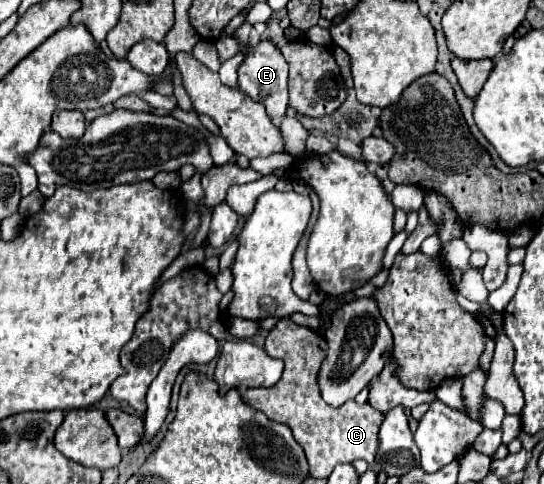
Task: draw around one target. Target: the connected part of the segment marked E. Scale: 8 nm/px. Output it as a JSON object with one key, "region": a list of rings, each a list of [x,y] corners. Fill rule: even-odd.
{"region":[[[268,37],[262,39],[256,45],[256,49],[250,55],[246,55],[244,63],[238,69],[238,85],[254,101],[262,103],[272,119],[284,117],[284,113],[288,109],[288,63],[282,57],[280,49],[272,43],[272,39],[268,39]]]}

